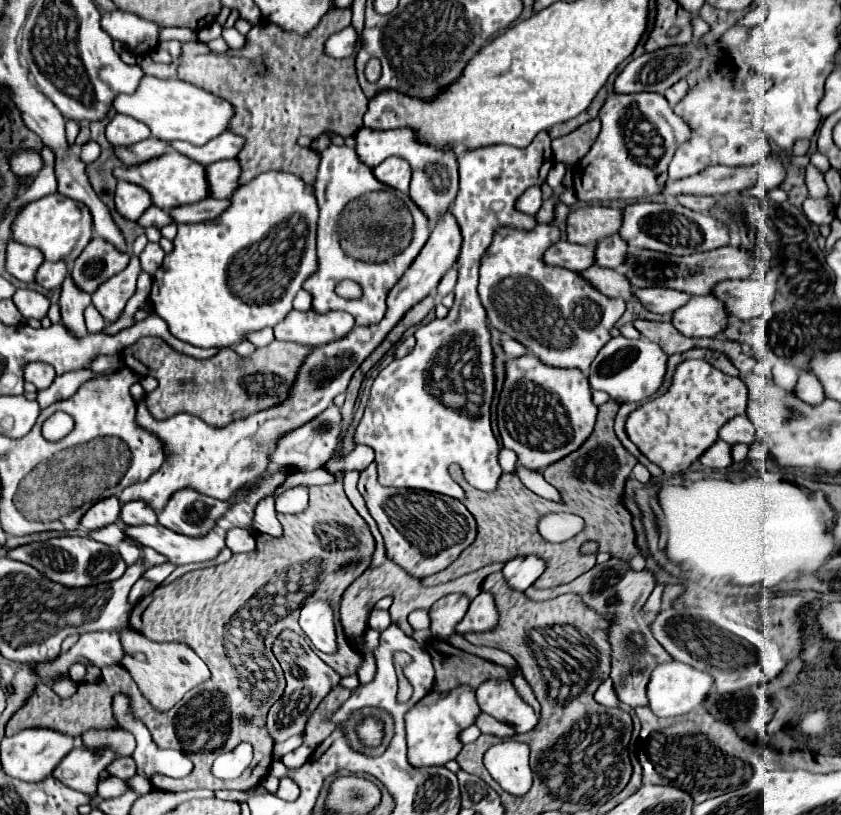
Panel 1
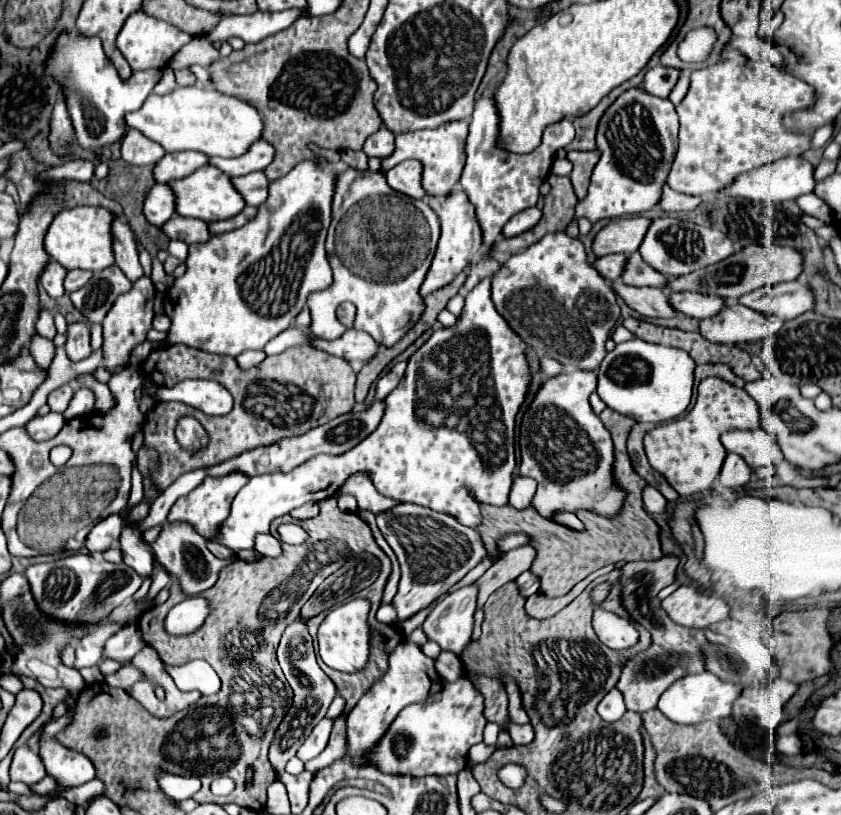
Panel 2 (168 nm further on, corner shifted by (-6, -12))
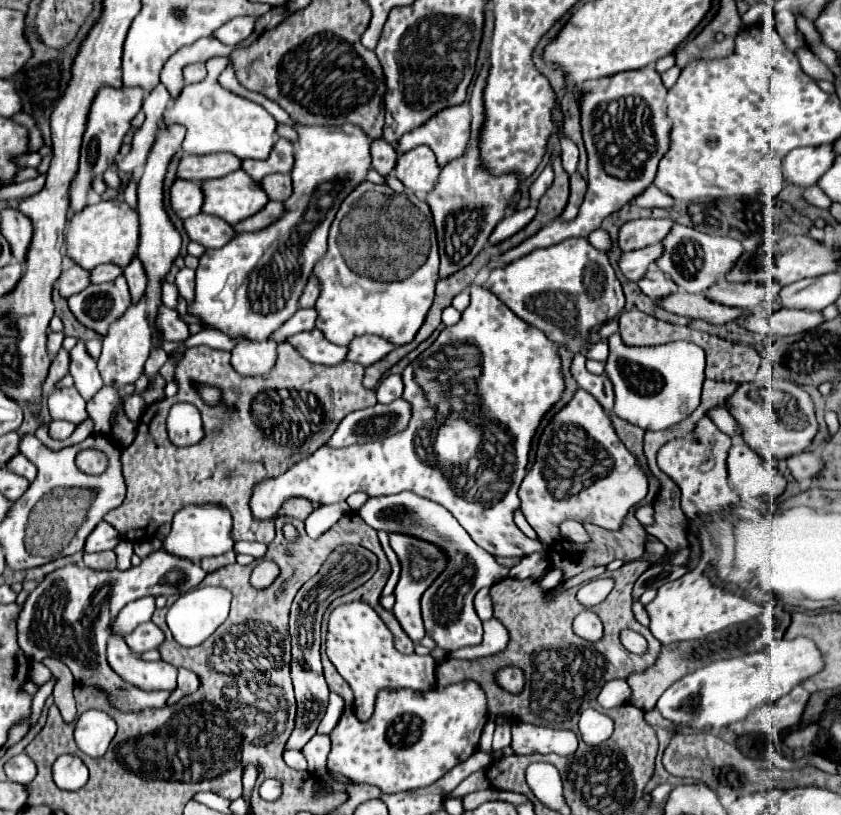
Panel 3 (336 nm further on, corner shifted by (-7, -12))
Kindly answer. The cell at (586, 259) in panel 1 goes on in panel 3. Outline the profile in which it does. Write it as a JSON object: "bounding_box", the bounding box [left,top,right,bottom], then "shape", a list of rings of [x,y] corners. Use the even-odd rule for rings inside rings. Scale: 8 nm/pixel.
{"bounding_box":[619,244,661,280],"shape":[[[653,244],[641,250],[631,250],[631,252],[623,252],[619,258],[619,268],[623,272],[623,276],[627,280],[639,280],[639,276],[643,276],[643,272],[647,272],[647,268],[655,262],[655,258],[661,252],[661,244]]]}

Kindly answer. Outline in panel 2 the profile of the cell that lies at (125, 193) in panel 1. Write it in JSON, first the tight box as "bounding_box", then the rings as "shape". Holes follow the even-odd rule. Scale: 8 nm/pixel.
{"bounding_box":[144,184,176,226],"shape":[[[156,184],[146,200],[144,200],[144,214],[150,224],[164,226],[176,214],[176,196],[170,184]]]}

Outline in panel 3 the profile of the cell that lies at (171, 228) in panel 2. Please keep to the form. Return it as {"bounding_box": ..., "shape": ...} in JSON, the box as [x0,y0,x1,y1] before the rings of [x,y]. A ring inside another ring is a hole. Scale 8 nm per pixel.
{"bounding_box":[183,214,235,248],"shape":[[[197,214],[197,216],[185,218],[183,228],[193,242],[205,248],[221,248],[235,234],[225,220],[209,214]]]}

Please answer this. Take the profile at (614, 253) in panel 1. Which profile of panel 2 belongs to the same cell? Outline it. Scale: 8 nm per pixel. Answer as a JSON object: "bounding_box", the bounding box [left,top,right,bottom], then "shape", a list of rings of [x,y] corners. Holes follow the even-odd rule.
{"bounding_box":[622,252,668,288],"shape":[[[634,252],[628,262],[626,262],[626,270],[622,274],[622,282],[628,286],[654,286],[654,288],[668,288],[668,280],[666,276],[662,276],[660,272],[656,272],[654,268],[650,268],[642,256],[638,252]]]}

